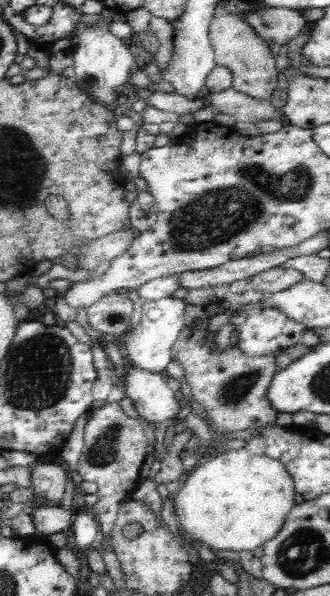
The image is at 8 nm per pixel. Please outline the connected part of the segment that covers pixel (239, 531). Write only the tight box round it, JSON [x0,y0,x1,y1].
[173,447,296,553]

